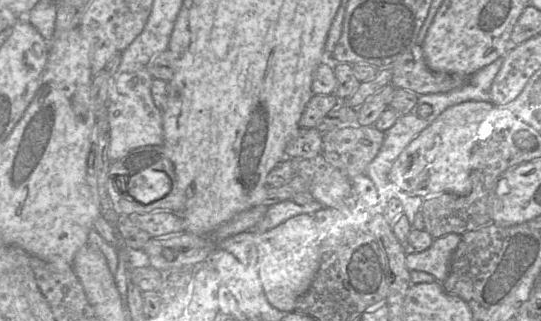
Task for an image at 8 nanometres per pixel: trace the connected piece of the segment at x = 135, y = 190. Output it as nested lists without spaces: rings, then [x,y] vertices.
[[[143,170],[130,177],[129,194],[143,205],[165,198],[172,190],[172,181],[161,171]]]

